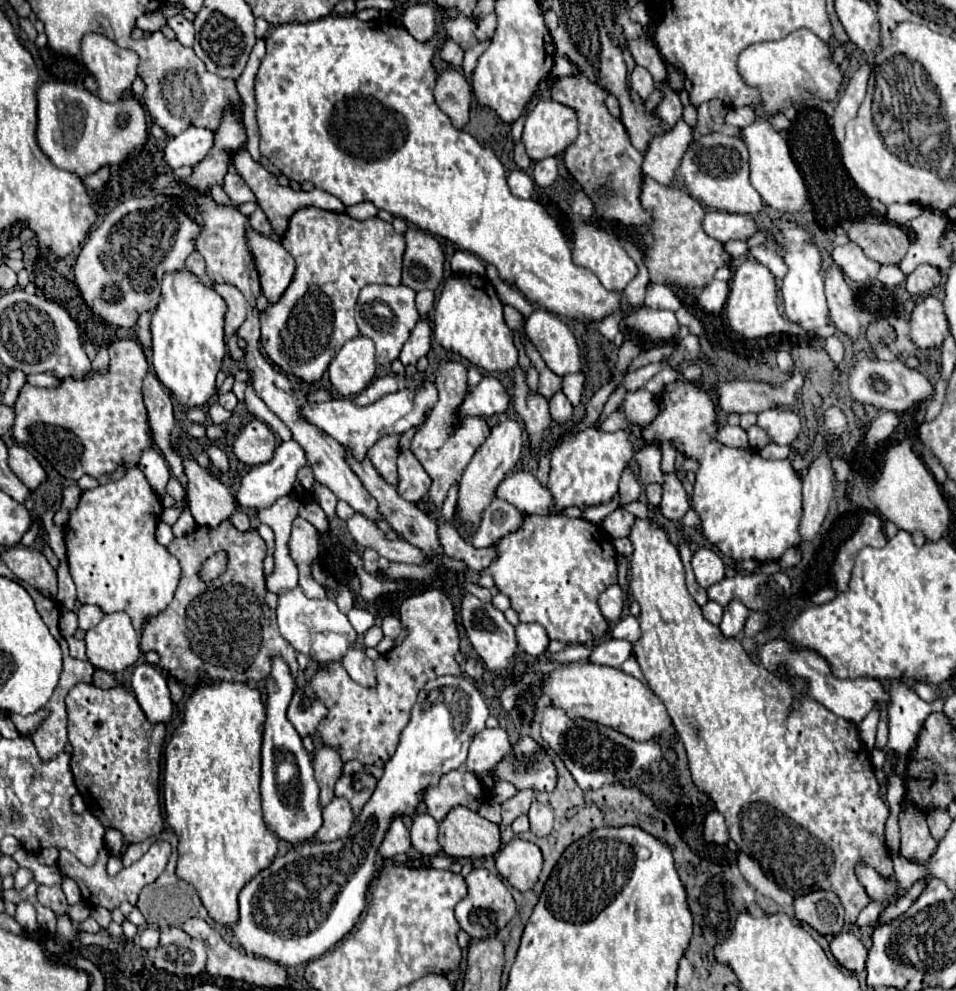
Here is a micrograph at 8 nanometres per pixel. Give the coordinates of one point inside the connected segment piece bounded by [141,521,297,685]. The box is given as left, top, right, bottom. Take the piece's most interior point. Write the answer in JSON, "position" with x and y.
{"position":[225,630]}

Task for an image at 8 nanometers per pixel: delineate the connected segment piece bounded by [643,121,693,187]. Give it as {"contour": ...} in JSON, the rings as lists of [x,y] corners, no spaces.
{"contour":[[[679,121],[669,133],[655,137],[649,147],[649,153],[645,155],[643,173],[657,183],[669,187],[675,179],[675,171],[691,139],[693,135],[685,121]]]}

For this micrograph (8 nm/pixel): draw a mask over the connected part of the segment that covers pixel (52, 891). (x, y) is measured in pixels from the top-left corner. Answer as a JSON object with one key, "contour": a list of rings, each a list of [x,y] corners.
{"contour":[[[39,885],[37,887],[37,901],[49,909],[53,909],[57,915],[63,915],[67,911],[67,901],[61,891],[61,885]]]}

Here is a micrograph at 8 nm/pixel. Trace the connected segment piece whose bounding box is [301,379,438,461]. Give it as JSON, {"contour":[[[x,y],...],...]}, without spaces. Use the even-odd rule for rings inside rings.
{"contour":[[[425,379],[417,387],[405,387],[395,393],[387,393],[369,405],[355,405],[349,397],[343,397],[325,403],[311,403],[301,411],[301,415],[325,433],[329,433],[333,439],[337,439],[353,455],[353,459],[363,461],[367,459],[367,453],[373,443],[377,443],[385,435],[399,435],[417,427],[437,401],[437,385],[431,379]]]}

